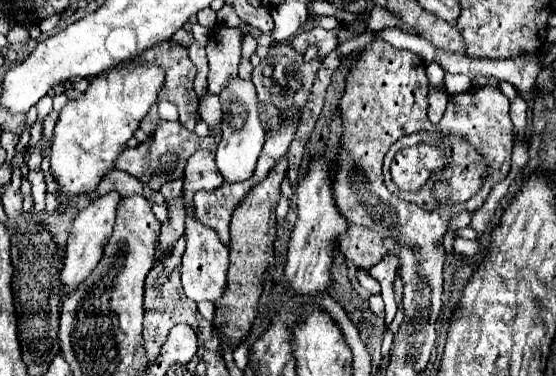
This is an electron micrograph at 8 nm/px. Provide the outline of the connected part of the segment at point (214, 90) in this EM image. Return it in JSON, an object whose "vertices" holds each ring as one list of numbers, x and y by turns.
{"vertices":[[218,26,210,34,210,44,206,44,210,74,208,74,208,94,220,94,224,84,238,74,238,64,242,58,242,32,228,26]]}

